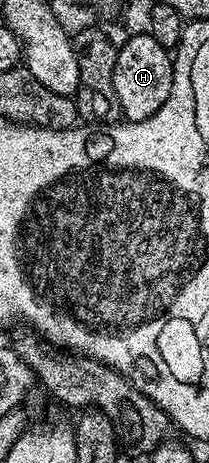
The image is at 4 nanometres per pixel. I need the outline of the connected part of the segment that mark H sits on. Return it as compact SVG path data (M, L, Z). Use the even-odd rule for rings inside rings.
M151 33L130 35L127 41L118 47L118 52L113 82L117 88L117 100L121 100L123 117L129 120L145 120L153 116L161 108L161 104L165 104L165 100L169 100L175 71L172 55Z

